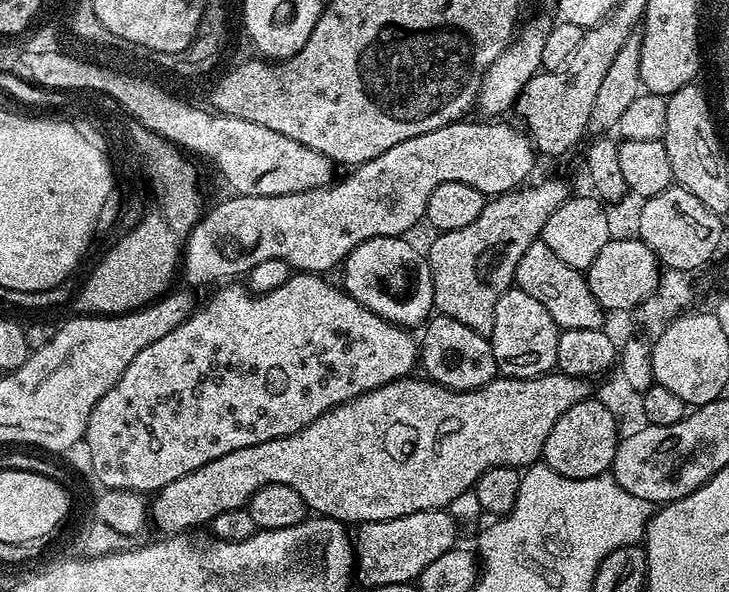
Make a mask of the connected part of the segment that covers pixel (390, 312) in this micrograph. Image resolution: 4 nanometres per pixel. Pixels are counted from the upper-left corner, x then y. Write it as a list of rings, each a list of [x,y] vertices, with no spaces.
[[[404,236],[370,238],[344,259],[342,287],[366,310],[374,310],[389,324],[398,324],[409,330],[423,325],[434,312],[434,282],[427,255],[420,252]]]

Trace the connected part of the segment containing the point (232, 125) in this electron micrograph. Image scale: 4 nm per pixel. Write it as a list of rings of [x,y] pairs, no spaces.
[[[175,95],[173,100],[168,100],[168,141],[193,157],[205,156],[224,175],[225,182],[232,187],[231,191],[235,195],[281,196],[291,192],[305,192],[311,188],[323,188],[333,183],[334,165],[331,160],[318,154],[318,150],[310,150],[310,146],[302,146],[294,142],[294,138],[278,134],[278,130],[258,126],[258,122],[246,122],[246,118],[224,116],[220,112],[205,108],[195,108],[179,95]]]

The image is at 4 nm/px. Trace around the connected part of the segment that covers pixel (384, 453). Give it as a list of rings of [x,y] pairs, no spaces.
[[[559,370],[545,372],[544,375],[534,378],[497,375],[496,379],[491,380],[486,386],[465,392],[450,390],[441,384],[433,384],[427,378],[416,379],[405,378],[390,382],[386,386],[378,386],[374,390],[362,393],[361,396],[347,400],[345,404],[334,406],[326,414],[314,418],[314,422],[310,422],[310,426],[306,426],[294,434],[274,438],[270,442],[258,442],[258,446],[242,446],[242,450],[230,450],[230,454],[222,454],[222,458],[214,458],[214,462],[206,462],[206,466],[198,466],[198,470],[170,482],[165,488],[155,493],[150,504],[151,523],[155,527],[157,524],[162,530],[161,533],[164,534],[184,534],[189,530],[199,529],[196,528],[199,524],[208,524],[215,516],[224,516],[227,512],[242,507],[243,504],[245,507],[251,501],[252,495],[258,490],[262,490],[262,486],[267,484],[281,484],[282,486],[290,486],[290,490],[298,490],[298,494],[304,499],[305,505],[313,513],[328,516],[331,520],[342,520],[348,526],[382,522],[390,518],[402,518],[406,514],[418,514],[422,510],[434,510],[435,508],[444,510],[459,495],[475,489],[478,478],[482,478],[482,474],[486,474],[486,470],[491,468],[518,468],[523,470],[529,464],[537,463],[543,457],[546,438],[550,438],[550,430],[554,430],[554,422],[558,422],[558,418],[562,418],[562,414],[566,414],[566,410],[570,410],[570,406],[587,400],[593,395],[593,381],[591,379],[582,376],[568,376],[565,372]]]

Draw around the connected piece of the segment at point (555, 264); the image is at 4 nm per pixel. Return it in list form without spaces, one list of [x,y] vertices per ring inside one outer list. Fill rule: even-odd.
[[[543,239],[534,241],[530,250],[522,254],[522,262],[518,262],[514,284],[526,294],[530,294],[530,298],[542,302],[542,306],[546,306],[546,314],[554,318],[556,327],[561,330],[594,330],[605,327],[606,310],[590,292],[587,275],[581,269],[572,268],[566,262],[562,262],[562,258],[558,258],[558,254],[554,254],[554,250],[550,250],[550,246],[546,246]]]

